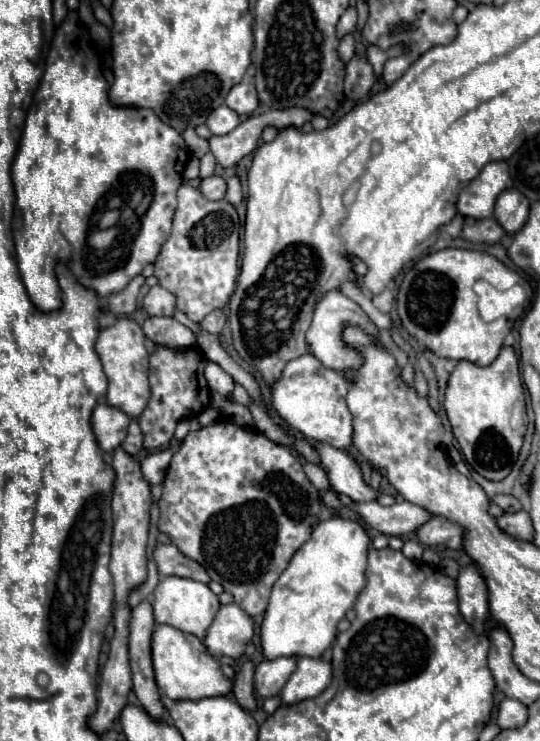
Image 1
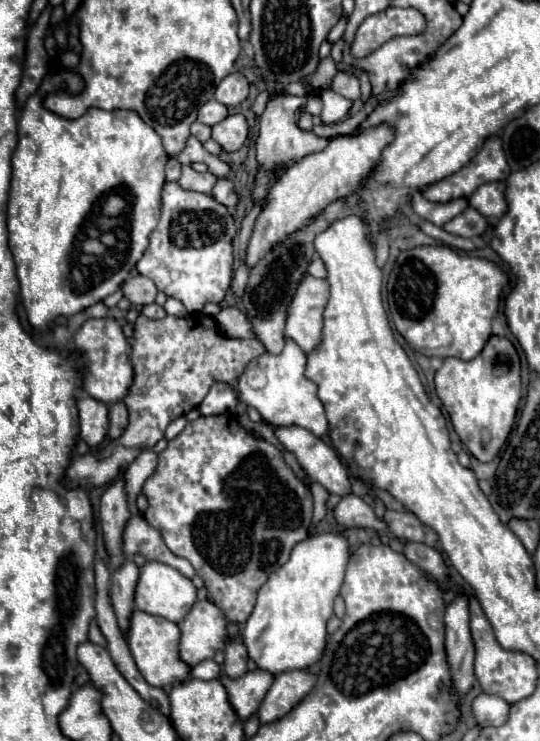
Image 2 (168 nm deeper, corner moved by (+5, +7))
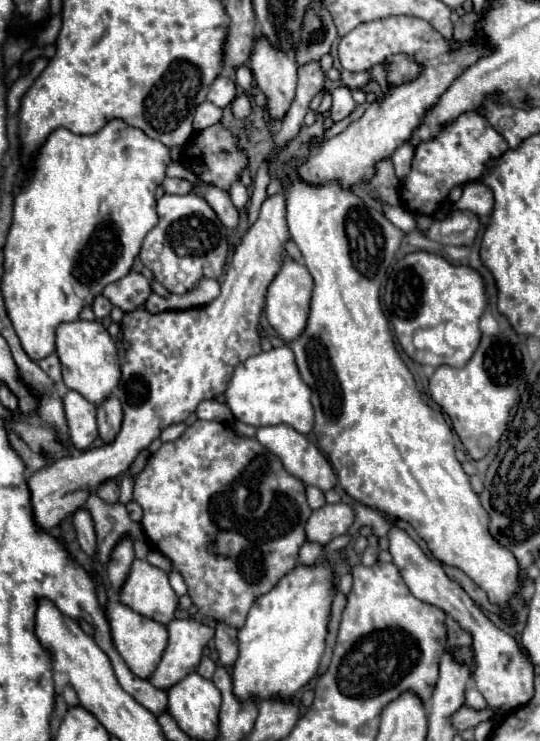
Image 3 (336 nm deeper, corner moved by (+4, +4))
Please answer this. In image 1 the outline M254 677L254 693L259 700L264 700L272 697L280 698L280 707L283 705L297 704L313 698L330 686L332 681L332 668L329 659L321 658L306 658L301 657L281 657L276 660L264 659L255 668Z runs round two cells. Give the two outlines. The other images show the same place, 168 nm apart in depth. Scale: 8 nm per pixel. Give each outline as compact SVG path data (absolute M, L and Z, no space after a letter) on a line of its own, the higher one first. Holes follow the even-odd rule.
M281 657L276 660L264 659L255 668L254 693L259 700L278 697L287 680L296 668L295 657Z
M306 658L296 659L296 668L289 680L279 691L280 707L297 704L313 698L330 686L332 668L329 659Z

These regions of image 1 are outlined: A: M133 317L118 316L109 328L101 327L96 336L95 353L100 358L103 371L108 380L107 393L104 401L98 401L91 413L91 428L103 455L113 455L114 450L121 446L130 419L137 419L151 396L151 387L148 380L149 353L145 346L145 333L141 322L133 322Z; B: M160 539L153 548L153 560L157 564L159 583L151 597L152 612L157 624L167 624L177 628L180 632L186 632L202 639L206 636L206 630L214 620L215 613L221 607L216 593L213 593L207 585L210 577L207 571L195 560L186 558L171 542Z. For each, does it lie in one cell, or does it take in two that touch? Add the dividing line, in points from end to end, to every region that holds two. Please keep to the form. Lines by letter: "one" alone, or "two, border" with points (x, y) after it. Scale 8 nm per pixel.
A: two, border (104, 401), (112, 407), (122, 410), (130, 418)
B: two, border (160, 578), (164, 575), (178, 575), (183, 578), (197, 579), (206, 584)

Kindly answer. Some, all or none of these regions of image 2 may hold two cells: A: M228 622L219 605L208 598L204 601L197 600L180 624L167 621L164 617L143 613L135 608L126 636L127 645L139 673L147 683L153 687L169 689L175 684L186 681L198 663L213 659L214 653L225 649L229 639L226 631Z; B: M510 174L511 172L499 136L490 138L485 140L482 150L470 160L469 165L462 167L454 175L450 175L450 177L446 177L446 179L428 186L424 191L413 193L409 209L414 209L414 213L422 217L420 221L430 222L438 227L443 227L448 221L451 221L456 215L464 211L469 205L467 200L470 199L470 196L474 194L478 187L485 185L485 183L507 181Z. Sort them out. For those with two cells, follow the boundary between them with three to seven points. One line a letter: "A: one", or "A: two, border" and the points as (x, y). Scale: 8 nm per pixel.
A: two, border (179, 624), (179, 655), (192, 667)
B: two, border (419, 193), (427, 200), (436, 202), (447, 202), (457, 198), (464, 198), (466, 200)

